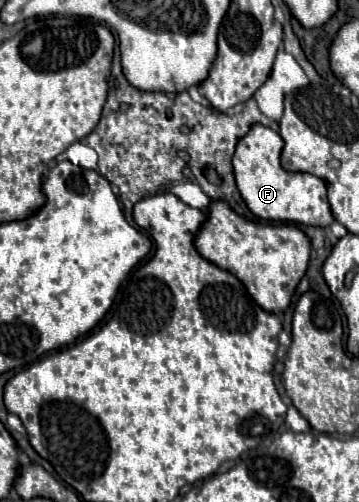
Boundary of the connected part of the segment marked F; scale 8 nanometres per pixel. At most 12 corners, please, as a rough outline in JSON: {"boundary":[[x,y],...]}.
{"boundary":[[255,124],[233,170],[261,220],[331,226],[325,182],[279,164],[283,138]]}

